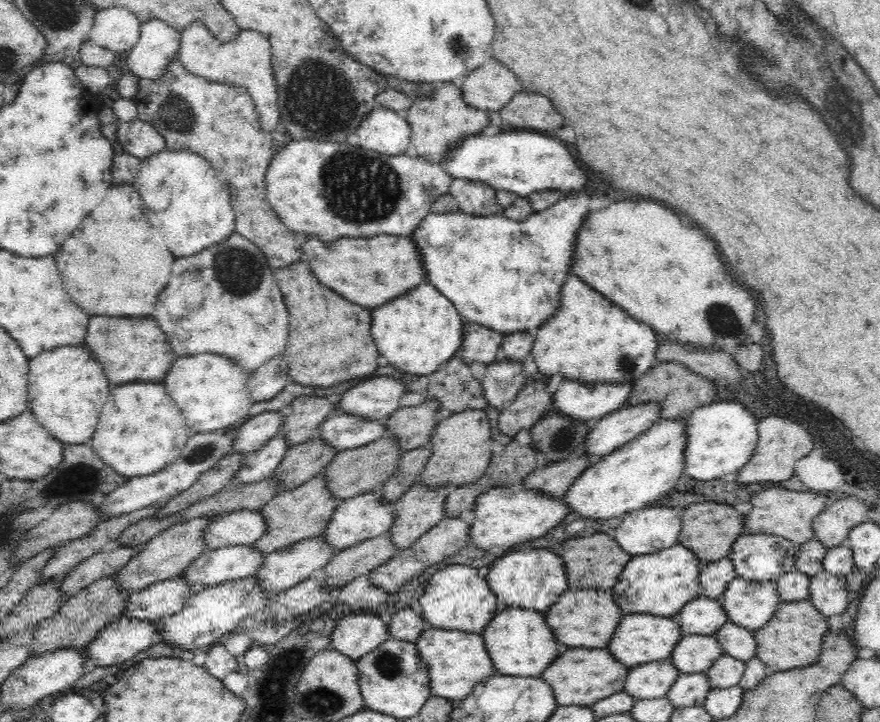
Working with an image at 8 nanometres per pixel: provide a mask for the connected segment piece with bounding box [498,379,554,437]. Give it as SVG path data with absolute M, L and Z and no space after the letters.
M529 379L515 401L508 408L501 409L498 427L504 435L514 437L522 428L530 430L546 412L554 409L554 399L546 390L546 385Z

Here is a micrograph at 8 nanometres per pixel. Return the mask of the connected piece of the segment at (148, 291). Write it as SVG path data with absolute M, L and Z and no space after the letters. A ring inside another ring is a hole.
M130 182L124 183L123 186L112 186L108 188L106 198L84 218L78 230L56 252L56 264L62 274L68 296L90 316L146 316L146 314L152 314L158 294L168 284L172 264L176 258L170 252L166 252L162 244L156 244L156 250L154 250L152 244L142 244L144 238L132 238L130 234L134 232L128 232L132 226L132 220L144 214L142 210L144 210L142 200ZM150 246L152 246L152 256L146 252Z

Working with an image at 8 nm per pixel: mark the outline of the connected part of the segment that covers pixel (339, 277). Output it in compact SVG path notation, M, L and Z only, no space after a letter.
M314 235L306 236L302 243L303 257L319 282L340 294L342 298L364 308L380 306L404 294L424 280L422 258L417 244L406 236L374 236L374 238L342 238L326 246Z

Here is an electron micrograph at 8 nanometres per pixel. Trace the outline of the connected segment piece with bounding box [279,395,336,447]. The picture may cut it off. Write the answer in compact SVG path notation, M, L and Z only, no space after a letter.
M315 395L297 396L290 405L292 412L284 417L279 431L286 435L286 443L290 447L314 438L322 422L336 411L336 403L328 401L326 397Z

